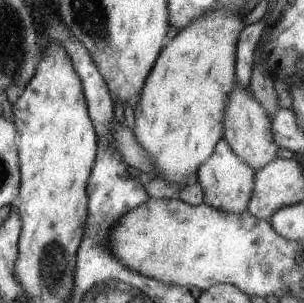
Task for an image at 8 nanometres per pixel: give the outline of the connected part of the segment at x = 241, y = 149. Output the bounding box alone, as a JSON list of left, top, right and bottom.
[223,85,280,175]

